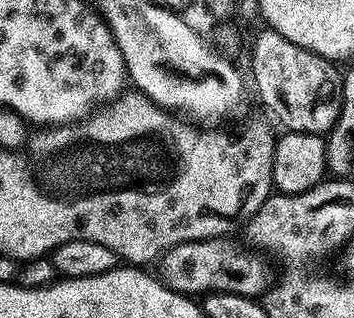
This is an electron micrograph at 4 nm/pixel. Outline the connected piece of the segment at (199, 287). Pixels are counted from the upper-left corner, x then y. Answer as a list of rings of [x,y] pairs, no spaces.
[[[223,236],[173,246],[160,259],[161,281],[176,293],[187,296],[201,296],[211,290],[224,290],[249,298],[261,299],[275,281],[274,274],[266,263],[267,255],[251,248],[245,241],[237,242],[236,239],[237,237],[234,236]]]

